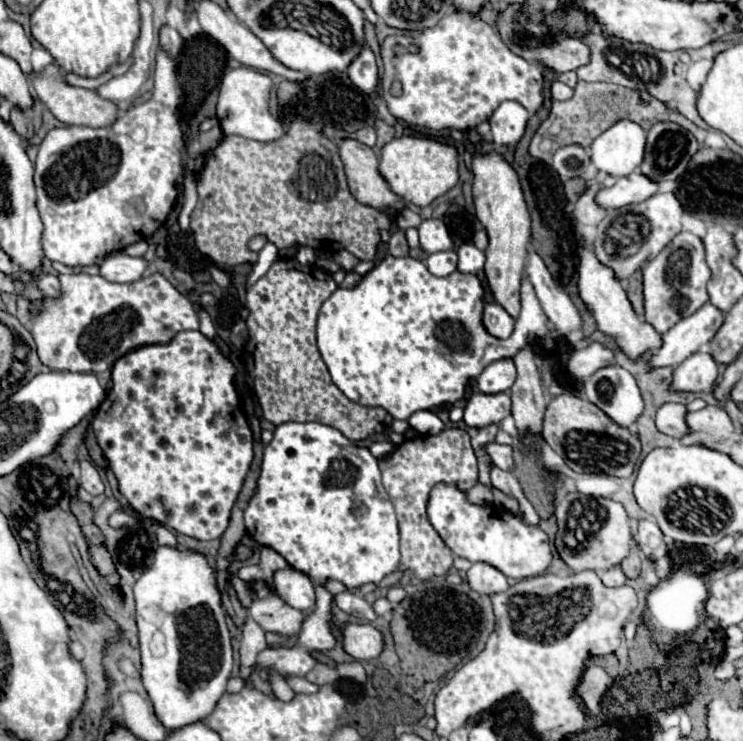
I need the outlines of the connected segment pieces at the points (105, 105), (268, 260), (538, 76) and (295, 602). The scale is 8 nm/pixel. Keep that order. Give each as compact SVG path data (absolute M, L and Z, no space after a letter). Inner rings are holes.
M49 66L43 74L31 74L33 82L33 92L35 96L53 112L57 120L63 124L79 124L79 126L89 126L89 128L105 128L111 126L117 116L119 116L119 106L111 100L101 98L97 92L87 90L87 88L73 88L67 86L63 76L59 74L57 66Z
M265 244L265 248L259 252L259 260L257 264L253 266L251 274L245 278L245 284L247 288L251 288L261 276L265 276L265 272L271 268L271 264L277 260L277 248L273 244Z
M449 14L445 16L435 28L423 30L417 38L397 34L397 36L387 36L383 46L381 46L381 58L383 58L383 96L389 106L389 112L395 118L401 118L409 124L423 124L431 130L443 130L443 128L457 128L465 132L467 128L475 128L483 120L487 120L493 110L503 102L503 100L517 100L523 104L529 112L535 112L541 102L541 88L543 88L543 68L539 64L531 64L525 58L509 52L509 48L503 44L499 34L481 18L475 18L471 14ZM417 44L419 54L395 54L395 46L409 46ZM393 80L399 80L403 84L403 94L393 96L391 94L391 84Z
M291 566L273 572L273 586L289 606L301 612L309 612L315 606L315 588L311 580Z

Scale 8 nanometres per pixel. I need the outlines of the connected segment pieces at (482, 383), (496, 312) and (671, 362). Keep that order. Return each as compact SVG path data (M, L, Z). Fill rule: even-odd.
M499 360L499 362L493 362L489 364L481 376L477 376L477 388L483 392L483 394L497 394L497 392L505 392L513 386L513 380L515 380L515 364L513 360Z
M493 302L493 304L487 304L485 310L483 310L483 324L485 324L485 330L491 336L505 340L505 338L511 336L515 320L499 304Z
M711 304L701 306L695 314L679 320L669 332L661 338L661 348L657 348L647 358L647 368L663 368L663 366L677 366L697 350L705 348L715 332L723 324L723 312Z

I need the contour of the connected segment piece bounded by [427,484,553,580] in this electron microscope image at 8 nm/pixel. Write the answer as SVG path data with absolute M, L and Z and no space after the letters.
M435 484L427 500L427 516L433 530L441 536L445 546L469 562L485 562L501 570L507 578L523 580L543 574L551 564L553 552L547 534L531 524L525 524L515 514L497 506L479 506L467 500L467 492L453 484Z

